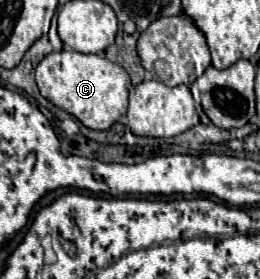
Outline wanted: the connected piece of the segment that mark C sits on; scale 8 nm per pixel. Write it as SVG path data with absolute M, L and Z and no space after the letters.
M73 49L49 53L37 65L35 81L47 101L75 115L89 129L107 131L121 115L127 113L127 95L131 85L129 75L121 65L101 55L85 55Z

